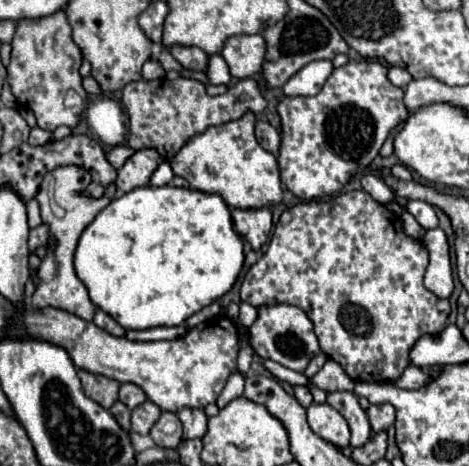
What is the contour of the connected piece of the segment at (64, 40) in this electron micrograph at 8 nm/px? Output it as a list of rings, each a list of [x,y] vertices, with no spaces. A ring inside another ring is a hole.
[[[57,10],[55,14],[37,20],[19,20],[13,36],[13,52],[7,74],[15,98],[19,104],[33,110],[39,128],[53,132],[59,126],[73,128],[79,122],[83,110],[71,110],[63,104],[63,100],[67,90],[75,90],[79,96],[87,98],[79,76],[81,60],[81,50],[71,40],[71,26],[67,22],[65,10]]]

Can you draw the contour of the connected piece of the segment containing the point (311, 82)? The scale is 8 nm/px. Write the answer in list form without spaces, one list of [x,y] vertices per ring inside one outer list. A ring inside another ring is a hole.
[[[315,60],[307,66],[303,66],[285,86],[283,86],[283,92],[287,96],[315,96],[327,76],[333,72],[333,64],[331,60]]]

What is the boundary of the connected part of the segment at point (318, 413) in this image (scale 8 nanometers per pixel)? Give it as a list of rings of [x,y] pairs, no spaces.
[[[311,404],[307,408],[307,420],[311,430],[327,442],[333,442],[337,448],[349,444],[349,426],[347,420],[329,404]]]

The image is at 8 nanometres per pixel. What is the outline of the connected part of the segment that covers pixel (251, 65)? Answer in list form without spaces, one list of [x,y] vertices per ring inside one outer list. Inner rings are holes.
[[[261,34],[233,36],[225,42],[221,56],[227,62],[231,76],[249,78],[261,70],[265,56],[265,40]]]

